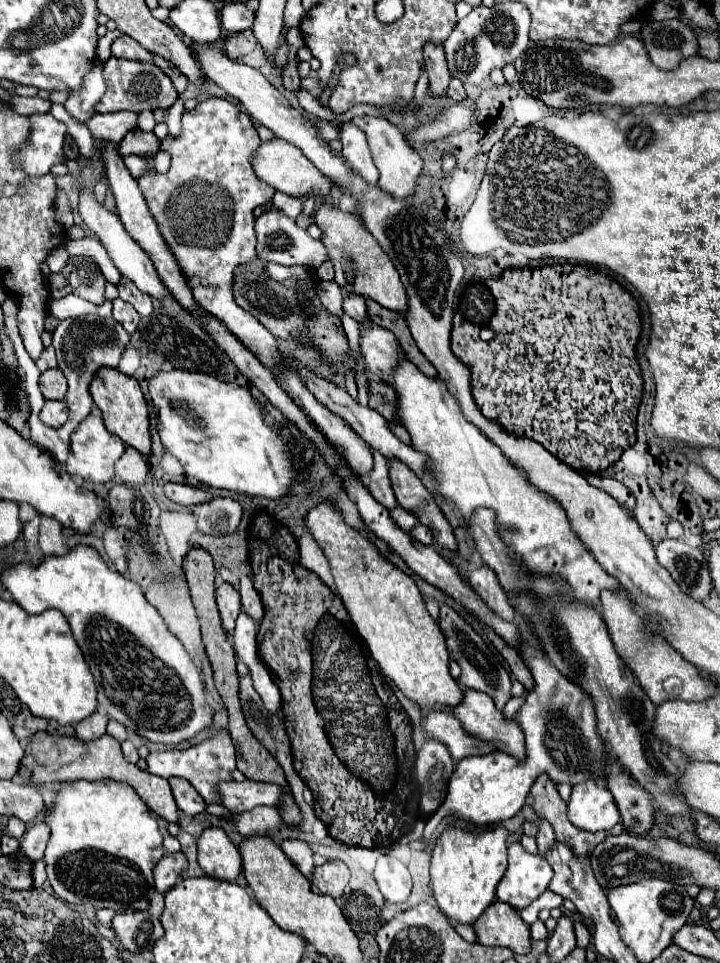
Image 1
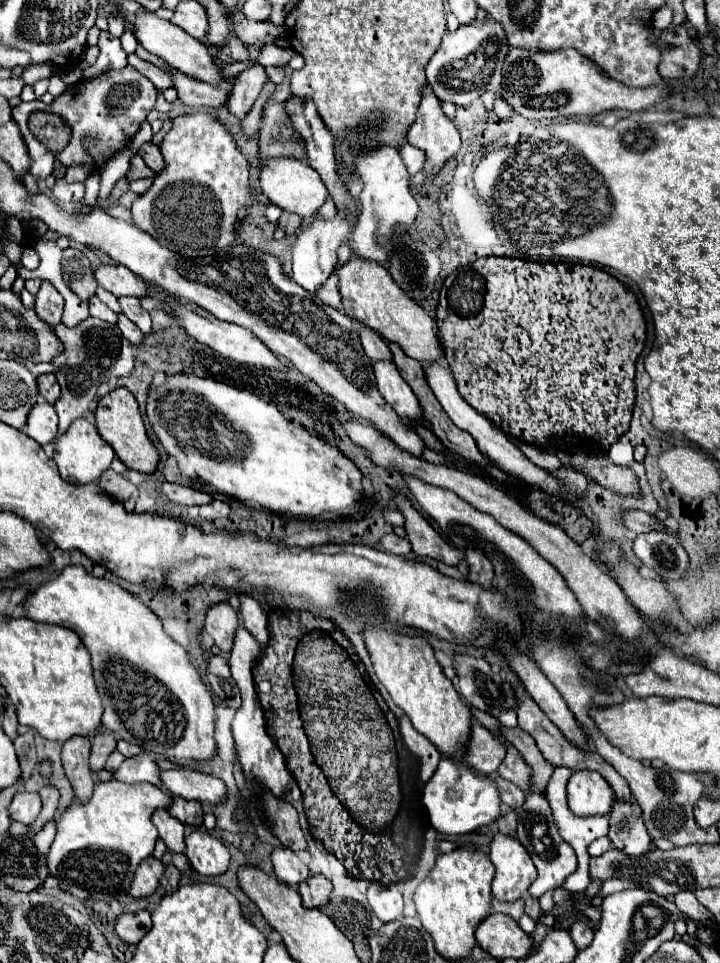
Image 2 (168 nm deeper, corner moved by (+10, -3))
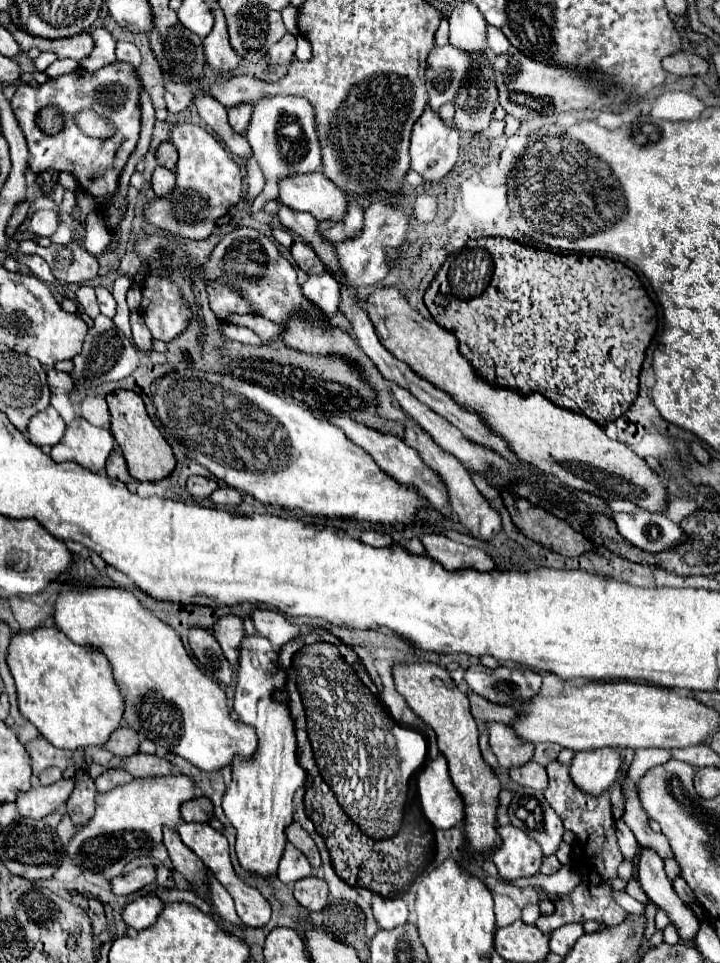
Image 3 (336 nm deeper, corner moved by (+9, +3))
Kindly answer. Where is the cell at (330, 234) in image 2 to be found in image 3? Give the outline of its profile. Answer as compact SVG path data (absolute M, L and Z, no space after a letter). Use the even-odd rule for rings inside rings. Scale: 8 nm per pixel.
M311 273L303 285L303 295L319 305L329 319L335 317L339 307L339 285L329 273Z

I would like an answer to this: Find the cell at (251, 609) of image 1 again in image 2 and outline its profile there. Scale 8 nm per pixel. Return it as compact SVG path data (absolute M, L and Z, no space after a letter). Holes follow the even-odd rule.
M240 597L240 603L242 603L242 623L244 623L244 627L256 637L256 641L260 645L266 645L268 639L270 639L266 611L260 607L260 603L256 599L250 599L250 597Z

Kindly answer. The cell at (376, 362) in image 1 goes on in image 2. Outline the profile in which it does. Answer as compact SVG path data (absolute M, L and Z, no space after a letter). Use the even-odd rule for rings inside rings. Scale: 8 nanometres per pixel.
M374 361L374 375L376 375L378 391L382 393L386 403L390 403L394 407L394 411L400 417L410 419L414 423L428 425L424 415L422 415L422 407L420 407L418 397L408 387L408 383L402 379L402 375L396 369L394 363L390 363L390 361Z

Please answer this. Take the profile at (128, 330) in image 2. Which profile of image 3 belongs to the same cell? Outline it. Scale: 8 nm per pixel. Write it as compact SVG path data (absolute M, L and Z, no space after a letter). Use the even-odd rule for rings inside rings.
M131 313L131 333L133 333L133 341L139 349L151 351L151 333L139 313Z

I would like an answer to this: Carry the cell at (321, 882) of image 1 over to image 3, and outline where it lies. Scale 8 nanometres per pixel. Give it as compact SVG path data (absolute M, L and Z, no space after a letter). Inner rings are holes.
M305 877L299 879L293 887L295 899L299 901L299 905L303 905L307 911L321 911L327 903L327 895L329 895L329 885L325 879L319 877Z

